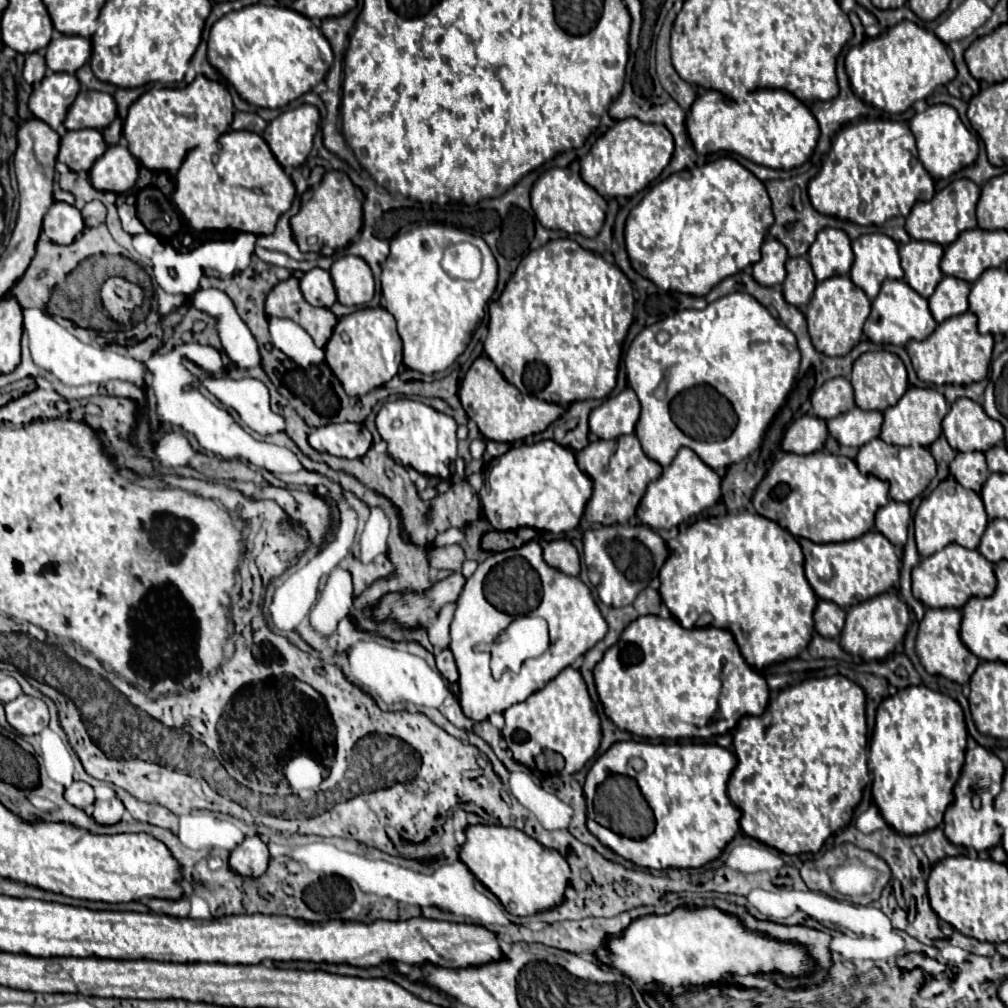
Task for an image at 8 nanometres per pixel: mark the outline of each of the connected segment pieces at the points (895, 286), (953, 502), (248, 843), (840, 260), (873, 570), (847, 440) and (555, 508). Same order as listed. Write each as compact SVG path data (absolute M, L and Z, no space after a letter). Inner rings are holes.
M884 280L880 294L872 300L870 318L864 324L864 334L872 342L904 346L910 340L924 340L936 328L936 320L928 308L928 300L914 292L904 280Z
M952 476L942 480L938 488L922 500L916 516L914 516L914 528L916 528L916 544L918 552L922 556L930 556L936 550L942 550L948 544L960 544L964 548L978 548L980 536L988 524L988 514L984 510L984 502L980 494L974 490L968 490L960 486Z
M252 836L232 850L230 870L240 876L258 878L266 872L268 860L270 860L270 854L268 854L266 844L258 836Z
M824 228L818 232L814 244L808 250L808 258L818 280L848 274L854 262L854 252L850 248L850 238L844 230Z
M876 530L838 544L816 544L802 538L800 546L804 552L806 578L814 588L816 596L822 600L832 600L842 608L886 592L900 578L900 558L896 556L896 550L888 542L888 538L884 538Z
M858 406L828 420L830 436L836 438L840 444L852 448L860 448L872 438L878 438L880 426L882 426L882 412L862 410Z
M542 440L536 444L522 444L510 448L506 454L492 458L484 468L484 486L478 494L482 500L484 514L496 530L518 530L526 526L562 534L574 530L580 524L586 502L592 496L592 480L578 468L572 450L556 444L554 440Z

